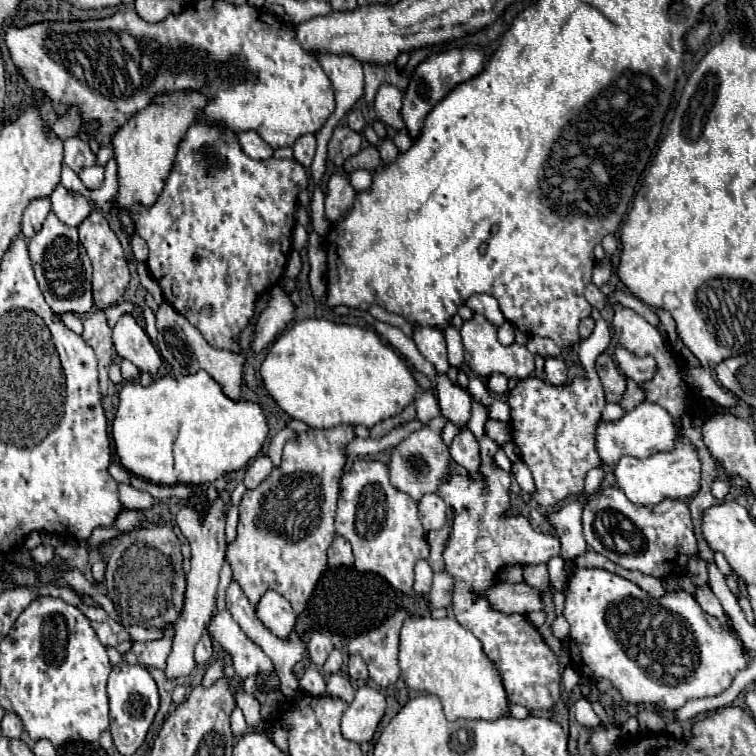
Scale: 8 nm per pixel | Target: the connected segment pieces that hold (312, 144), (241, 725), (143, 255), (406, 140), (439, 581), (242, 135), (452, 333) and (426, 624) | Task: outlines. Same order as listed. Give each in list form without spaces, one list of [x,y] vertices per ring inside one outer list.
[[[304,134],[302,138],[298,138],[296,144],[292,146],[292,150],[294,150],[294,158],[304,168],[310,168],[312,158],[314,158],[314,152],[316,152],[316,138],[314,138],[314,134]]]
[[[236,706],[234,710],[232,710],[232,714],[230,714],[230,724],[232,724],[232,732],[234,732],[234,736],[242,736],[244,732],[246,732],[246,720],[244,720],[244,714],[242,714],[242,710]]]
[[[138,234],[132,236],[132,250],[134,250],[136,260],[140,260],[140,262],[148,260],[148,246],[146,246],[146,242]]]
[[[404,128],[404,130],[400,130],[400,132],[396,132],[394,134],[394,144],[400,148],[400,152],[406,152],[410,146],[412,146],[412,136],[410,136],[410,132]]]
[[[448,572],[434,574],[434,584],[428,594],[428,602],[432,608],[450,608],[454,594],[454,578]]]
[[[246,130],[246,132],[238,132],[238,140],[242,144],[242,150],[250,156],[250,158],[256,158],[256,160],[266,160],[266,158],[272,158],[272,148],[260,138],[258,132],[254,130]]]
[[[448,326],[444,330],[444,338],[446,338],[446,346],[448,346],[448,360],[452,366],[460,366],[462,364],[462,340],[460,340],[460,332],[454,326]]]
[[[424,616],[406,620],[400,632],[400,668],[408,688],[436,694],[440,698],[448,720],[498,720],[508,714],[506,690],[502,688],[502,676],[498,676],[498,668],[494,668],[494,662],[482,652],[480,640],[452,618],[434,620],[430,616]]]

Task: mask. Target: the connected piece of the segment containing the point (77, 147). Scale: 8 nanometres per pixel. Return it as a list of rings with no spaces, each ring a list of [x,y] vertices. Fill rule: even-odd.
[[[72,136],[64,140],[64,164],[68,168],[72,168],[78,174],[86,166],[86,160],[88,160],[88,166],[96,164],[96,154],[92,152],[86,140],[82,140],[80,136]]]

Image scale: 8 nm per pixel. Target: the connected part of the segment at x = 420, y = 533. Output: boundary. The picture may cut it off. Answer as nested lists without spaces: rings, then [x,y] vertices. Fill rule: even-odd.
[[[354,460],[348,470],[344,470],[340,478],[340,498],[338,498],[338,510],[336,510],[336,522],[334,522],[336,534],[346,536],[354,548],[354,568],[360,572],[374,572],[386,578],[396,590],[408,594],[414,584],[414,566],[418,560],[428,560],[430,546],[426,544],[426,532],[418,520],[418,508],[416,502],[390,486],[388,480],[388,468],[382,462],[376,460]]]

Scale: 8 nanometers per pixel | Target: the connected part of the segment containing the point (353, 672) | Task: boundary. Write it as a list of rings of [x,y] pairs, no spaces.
[[[350,654],[348,674],[350,674],[352,680],[368,680],[368,668],[366,668],[366,662],[362,660],[362,656]]]

